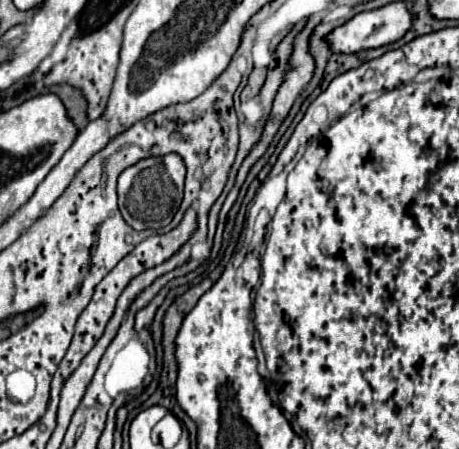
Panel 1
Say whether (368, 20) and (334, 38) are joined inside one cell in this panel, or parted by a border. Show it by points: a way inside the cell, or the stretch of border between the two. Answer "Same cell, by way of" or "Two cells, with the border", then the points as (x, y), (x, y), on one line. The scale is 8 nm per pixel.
Same cell, by way of (350, 33)

